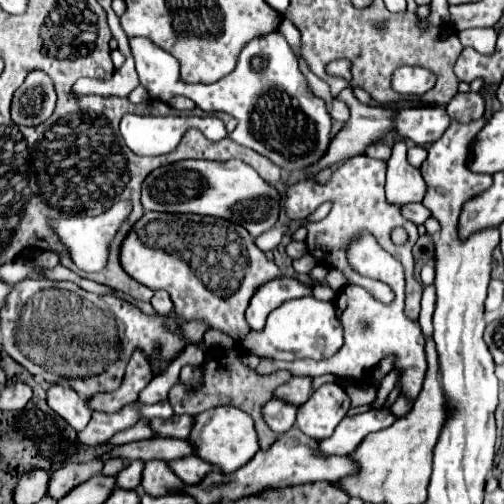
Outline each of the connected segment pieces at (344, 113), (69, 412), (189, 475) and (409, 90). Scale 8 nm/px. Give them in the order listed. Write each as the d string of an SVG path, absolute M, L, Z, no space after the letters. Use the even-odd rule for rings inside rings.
M333 100L331 118L333 118L333 120L339 120L339 122L347 122L347 120L349 120L349 108L347 108L347 104L343 104L343 102L339 102L339 100Z
M51 386L47 390L47 404L75 430L83 430L91 420L91 410L85 406L85 400L75 390L71 390L71 386Z
M187 456L187 458L181 458L181 460L175 460L175 462L169 462L169 466L173 468L173 472L187 484L199 484L203 478L207 478L211 472L219 472L223 474L221 468L209 464L207 460L199 458L199 456Z
M401 66L391 78L391 88L401 96L423 96L437 82L437 76L421 66Z

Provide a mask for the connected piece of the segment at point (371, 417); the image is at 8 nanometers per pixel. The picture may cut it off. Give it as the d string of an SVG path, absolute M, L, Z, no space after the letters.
M385 406L377 410L371 408L365 412L345 416L343 422L339 422L339 426L335 428L333 436L319 442L319 448L323 454L329 454L329 456L331 454L339 454L339 456L353 454L353 450L357 450L359 442L363 442L367 434L391 426L395 420L397 416L393 416L393 412Z

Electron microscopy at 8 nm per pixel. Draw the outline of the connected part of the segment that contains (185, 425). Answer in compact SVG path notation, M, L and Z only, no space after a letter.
M181 414L181 416L171 416L169 420L151 420L153 430L159 436L173 436L173 438L187 438L191 434L191 426L193 426L195 418L189 414Z

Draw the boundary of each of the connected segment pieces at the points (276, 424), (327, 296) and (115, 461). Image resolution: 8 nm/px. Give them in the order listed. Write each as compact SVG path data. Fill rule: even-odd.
M269 400L265 406L263 406L263 418L267 422L267 426L275 432L287 432L293 428L295 424L295 418L297 418L297 412L299 412L299 406L295 404L287 404L283 400Z
M317 284L317 286L313 288L313 296L319 298L319 300L333 302L333 300L335 300L335 294L337 294L337 290L333 290L331 286L325 286L325 284Z
M109 458L105 460L105 466L103 466L103 474L107 476L115 476L119 470L123 470L127 466L128 461L123 458Z

